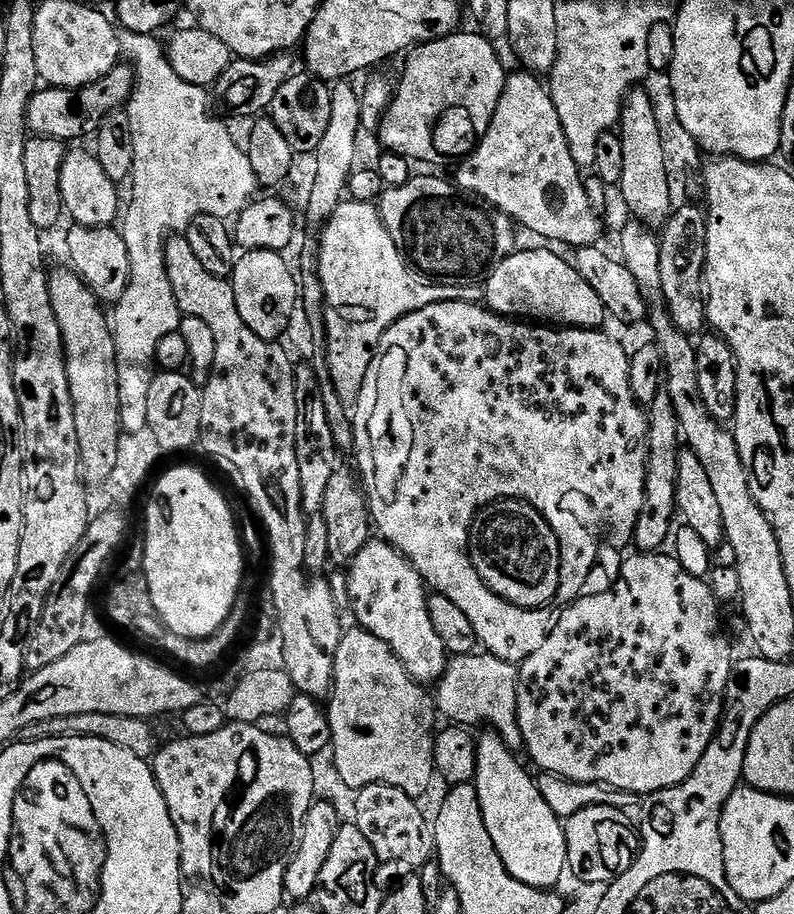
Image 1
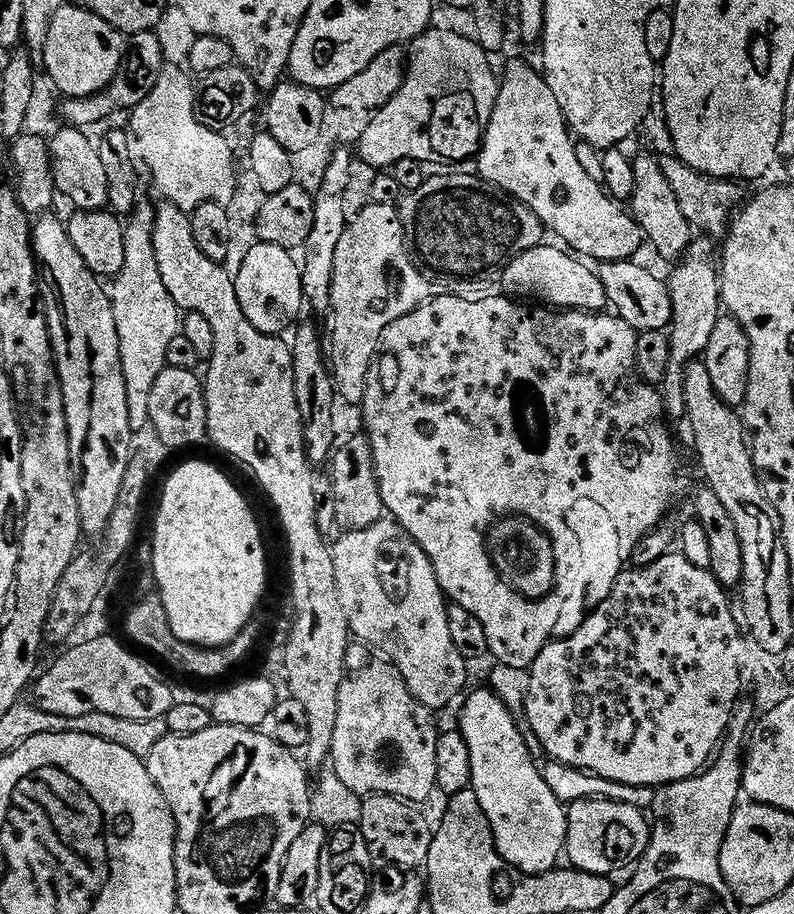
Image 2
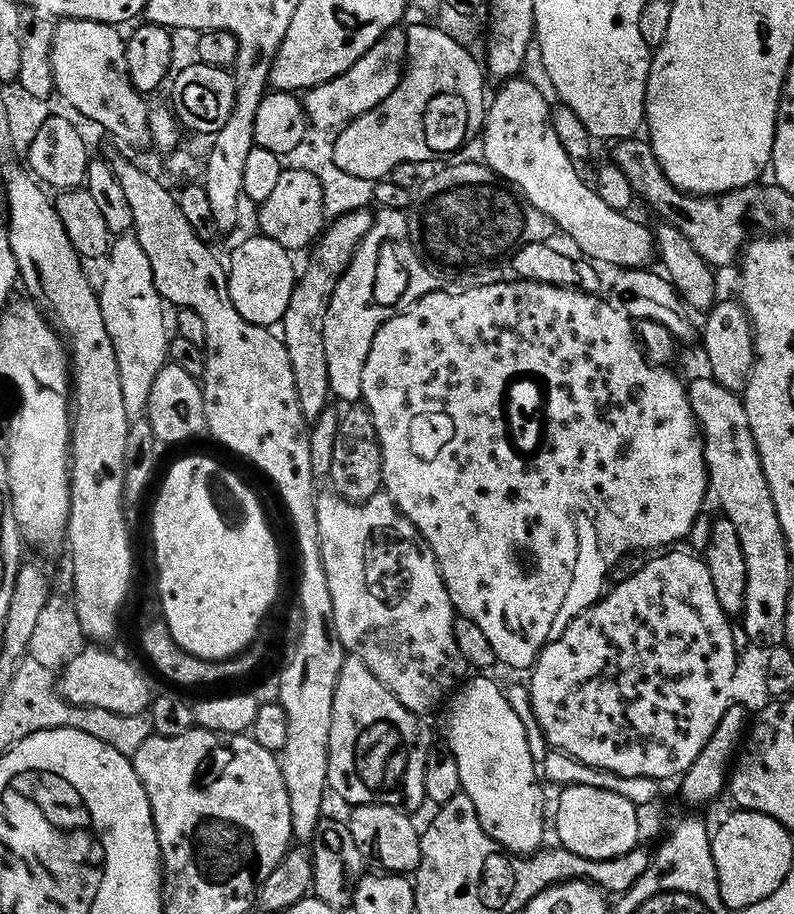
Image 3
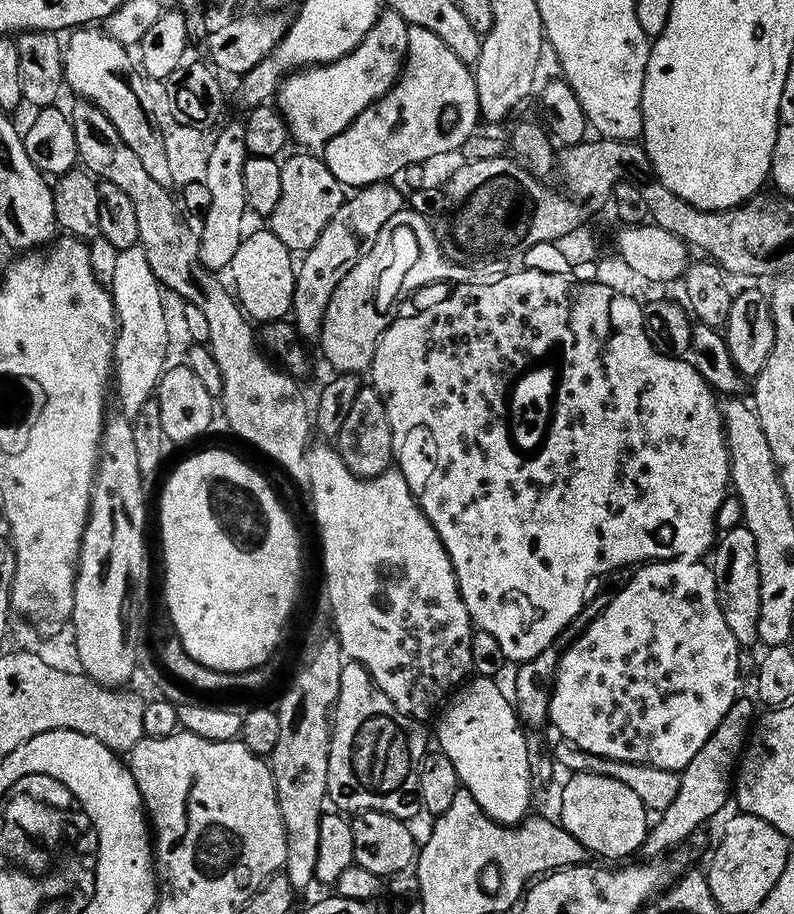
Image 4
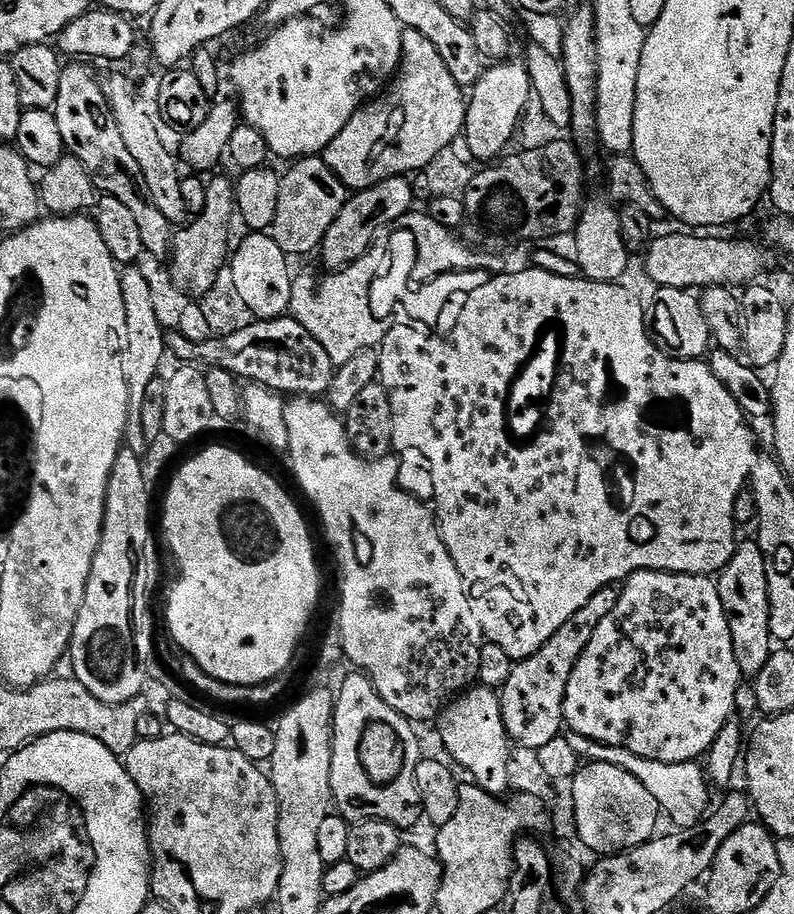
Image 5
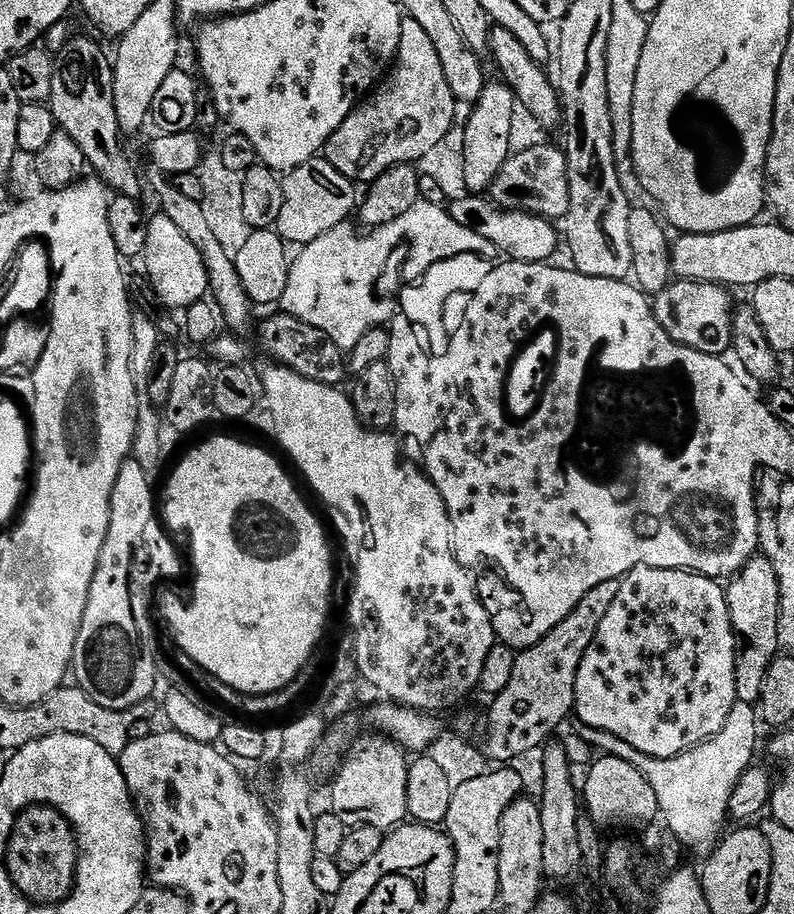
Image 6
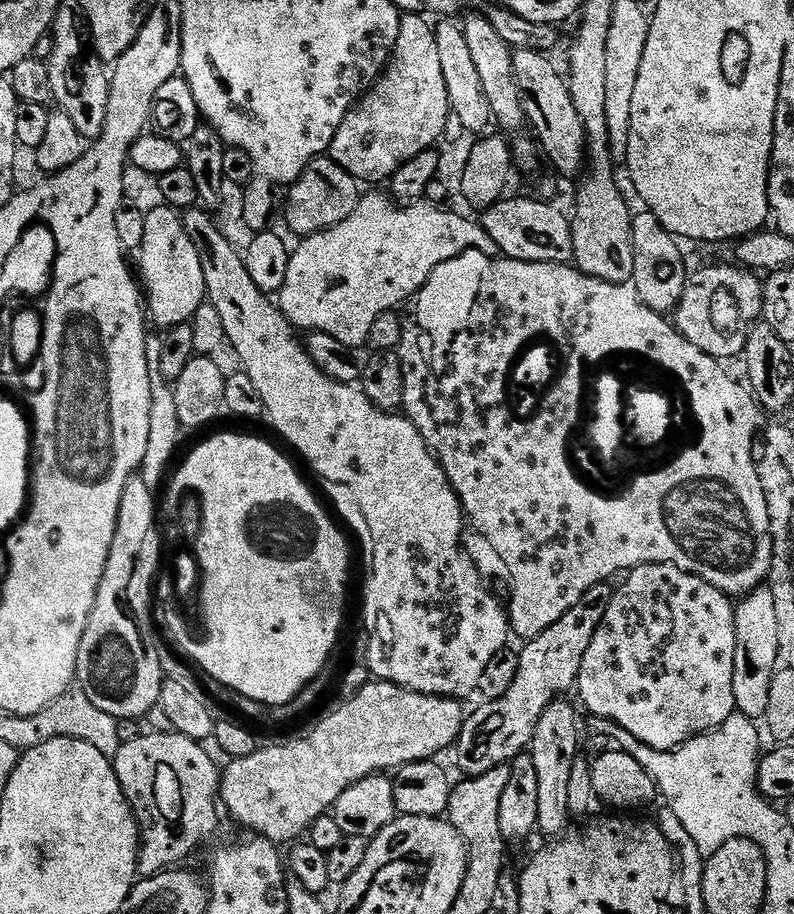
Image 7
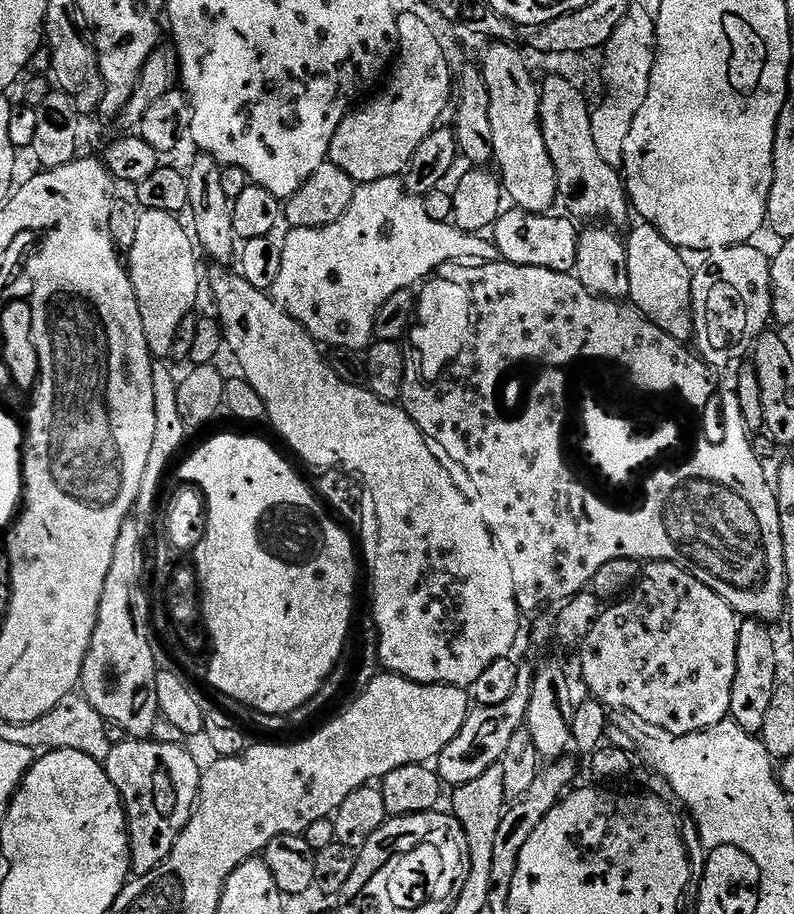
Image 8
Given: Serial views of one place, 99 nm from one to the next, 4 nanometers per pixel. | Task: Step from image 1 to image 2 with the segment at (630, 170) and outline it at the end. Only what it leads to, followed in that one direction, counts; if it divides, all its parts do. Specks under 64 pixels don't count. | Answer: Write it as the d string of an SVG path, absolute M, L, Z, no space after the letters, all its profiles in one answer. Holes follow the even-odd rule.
M655 155L635 157L631 161L634 172L634 190L630 199L630 215L636 221L644 239L664 260L679 261L684 252L692 244L694 229L686 222L682 214L682 206L674 198L670 184L666 182L666 174L662 174L659 159Z

